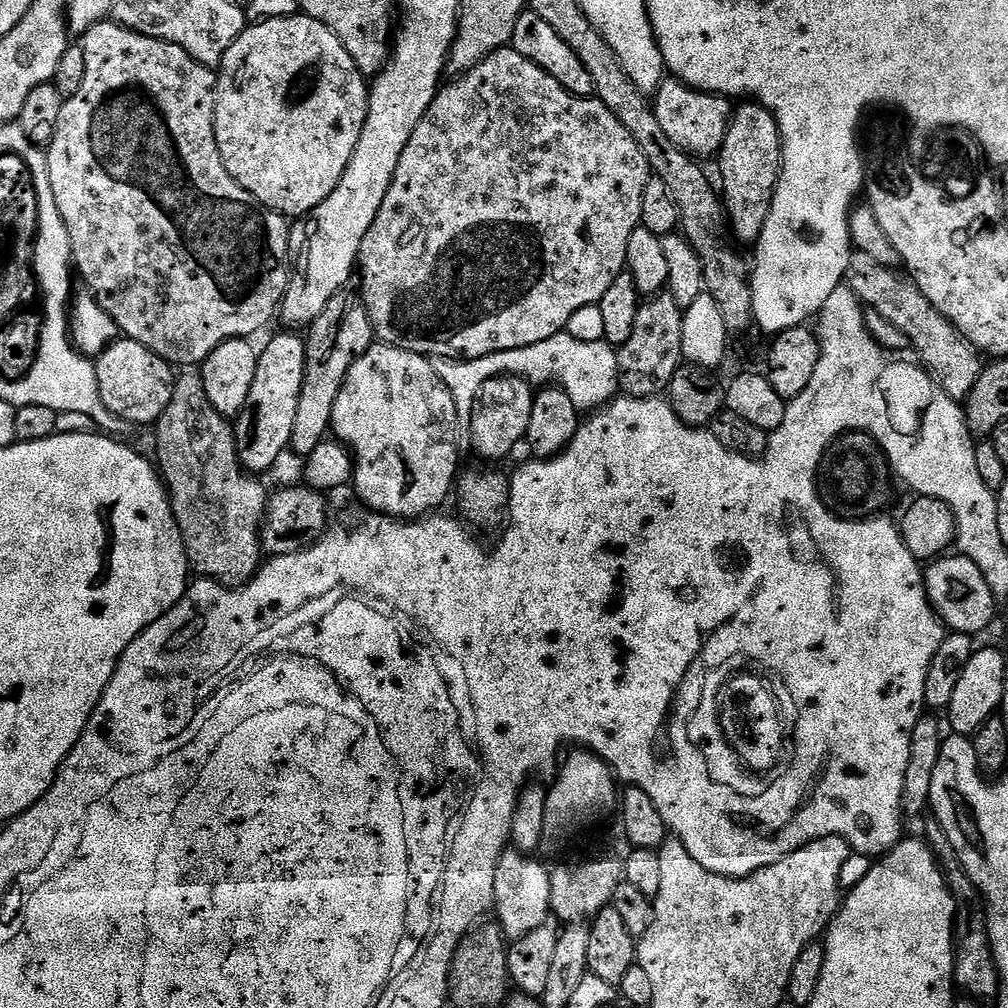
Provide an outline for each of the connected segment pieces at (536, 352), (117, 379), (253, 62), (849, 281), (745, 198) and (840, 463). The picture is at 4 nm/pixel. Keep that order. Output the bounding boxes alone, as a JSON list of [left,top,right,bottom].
[[431,330,620,442],[95,338,177,426],[216,14,370,218],[846,254,982,402],[718,102,782,241],[822,432,888,520]]

